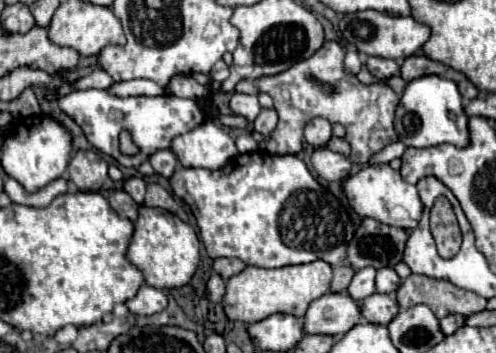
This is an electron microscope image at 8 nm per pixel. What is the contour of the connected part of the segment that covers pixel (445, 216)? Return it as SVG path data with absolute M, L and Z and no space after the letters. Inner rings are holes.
M440 197L436 201L436 205L432 207L430 231L436 241L436 249L444 259L450 259L460 251L462 235L460 235L458 223L456 223L456 217L452 213L452 207L444 197Z

